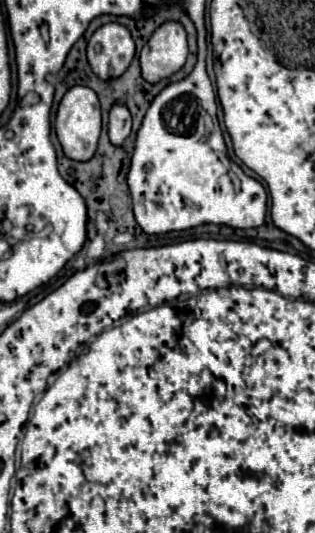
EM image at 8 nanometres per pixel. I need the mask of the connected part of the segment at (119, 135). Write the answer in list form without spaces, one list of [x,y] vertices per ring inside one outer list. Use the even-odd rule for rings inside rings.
[[[114,105],[110,111],[110,125],[108,125],[108,135],[110,135],[112,145],[122,147],[130,131],[132,131],[130,111],[124,105]]]

